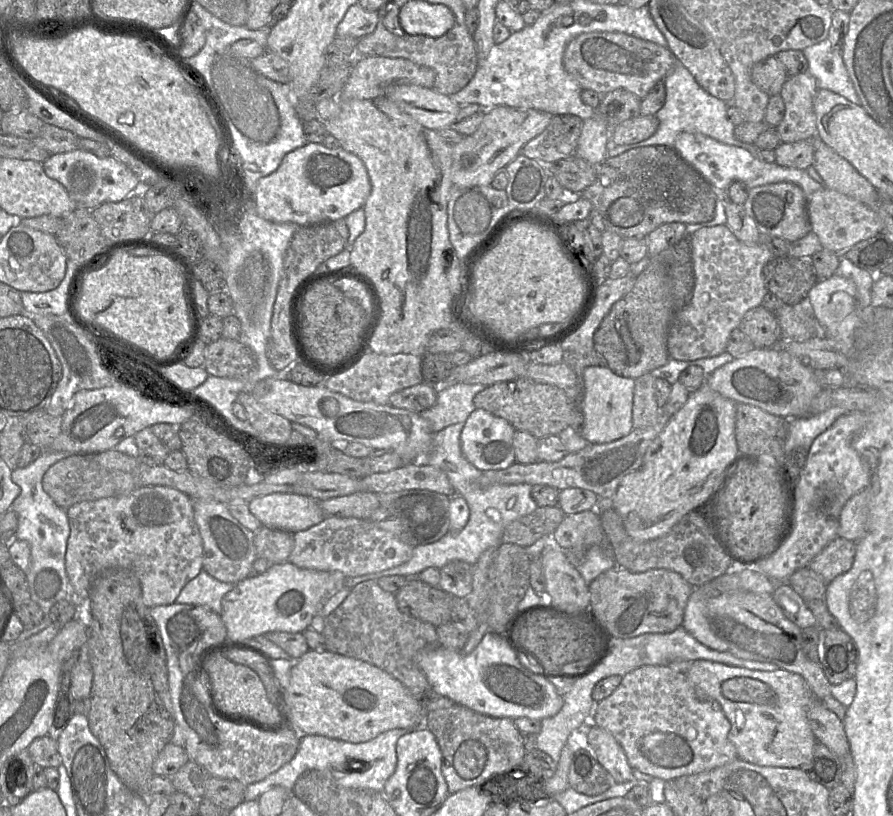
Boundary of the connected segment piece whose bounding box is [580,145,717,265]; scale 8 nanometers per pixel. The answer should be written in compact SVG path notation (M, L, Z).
M654 145L628 150L616 157L608 157L596 166L597 178L580 195L591 202L602 216L605 229L624 239L620 258L630 265L647 257L645 237L667 223L698 224L715 217L717 191L692 166L684 161L674 148Z

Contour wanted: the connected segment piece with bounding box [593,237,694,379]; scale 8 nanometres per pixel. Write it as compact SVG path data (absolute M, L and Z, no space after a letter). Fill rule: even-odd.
M689 238L650 258L647 268L636 278L631 291L618 300L601 322L593 336L594 348L606 361L606 366L617 375L637 379L664 366L669 360L667 336L670 323L675 314L690 300L694 287L694 270L691 259Z

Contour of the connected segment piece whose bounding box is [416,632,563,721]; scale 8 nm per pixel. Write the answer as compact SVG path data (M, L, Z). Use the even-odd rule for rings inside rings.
M493 632L485 633L478 646L469 654L448 650L437 644L419 650L416 653L416 662L436 693L487 716L512 720L527 717L541 721L556 715L563 705L562 695L547 677L532 672L509 639Z

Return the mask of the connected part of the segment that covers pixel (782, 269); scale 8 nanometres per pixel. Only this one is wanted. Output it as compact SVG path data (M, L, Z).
M790 255L770 260L763 268L763 278L768 292L788 305L805 300L819 281L811 257Z

